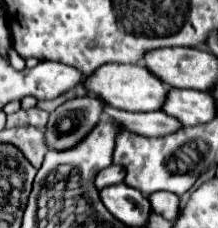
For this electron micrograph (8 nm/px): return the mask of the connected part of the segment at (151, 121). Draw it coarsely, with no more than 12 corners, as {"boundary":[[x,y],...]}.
{"boundary":[[164,111],[128,113],[104,113],[122,129],[166,137],[182,123]]}

